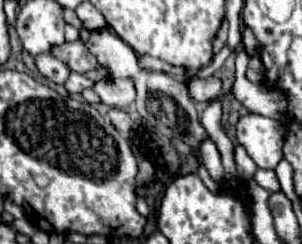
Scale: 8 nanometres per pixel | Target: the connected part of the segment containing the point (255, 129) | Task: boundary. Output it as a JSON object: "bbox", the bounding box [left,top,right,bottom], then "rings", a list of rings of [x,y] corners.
{"bbox":[236,113,284,169],"rings":[[[248,113],[238,119],[236,139],[260,169],[274,169],[282,159],[284,133],[278,121]]]}

